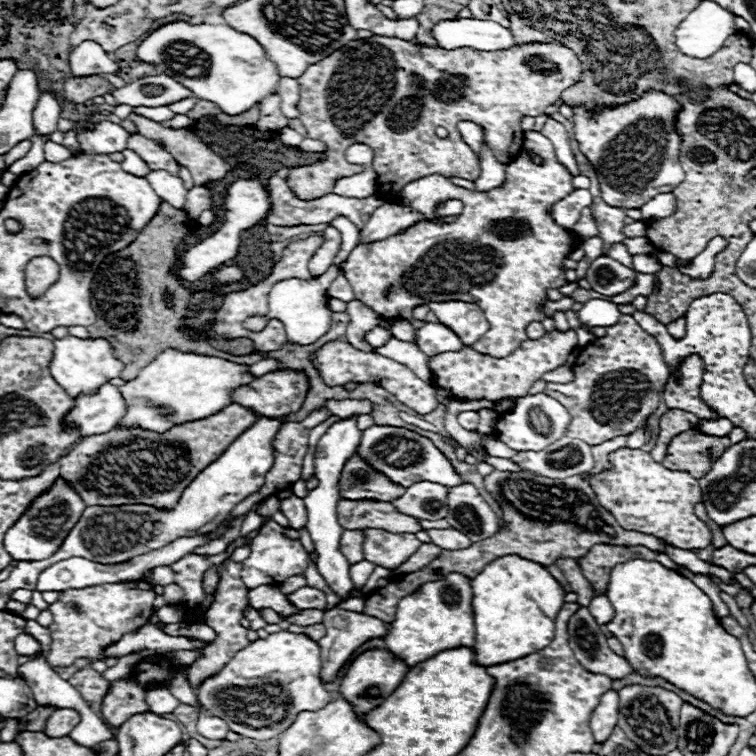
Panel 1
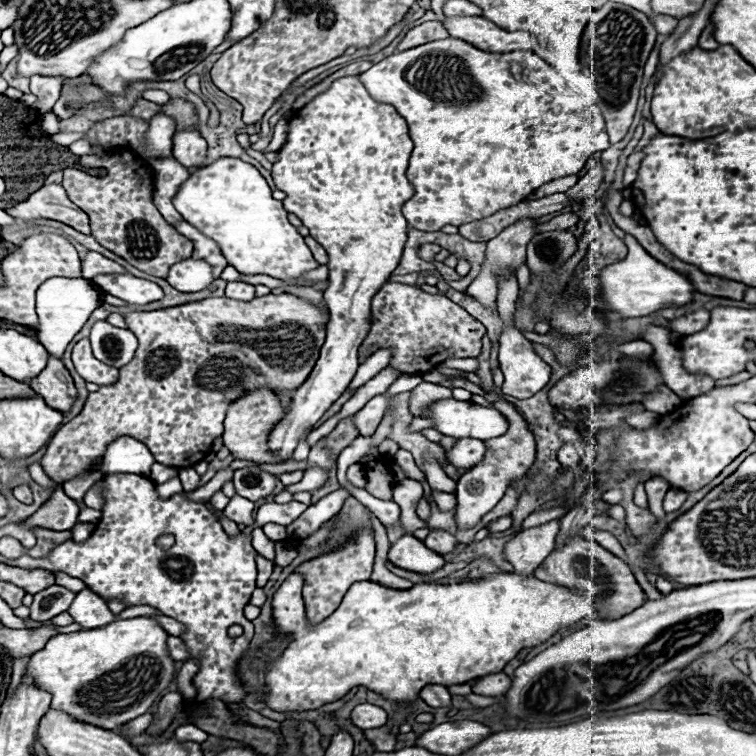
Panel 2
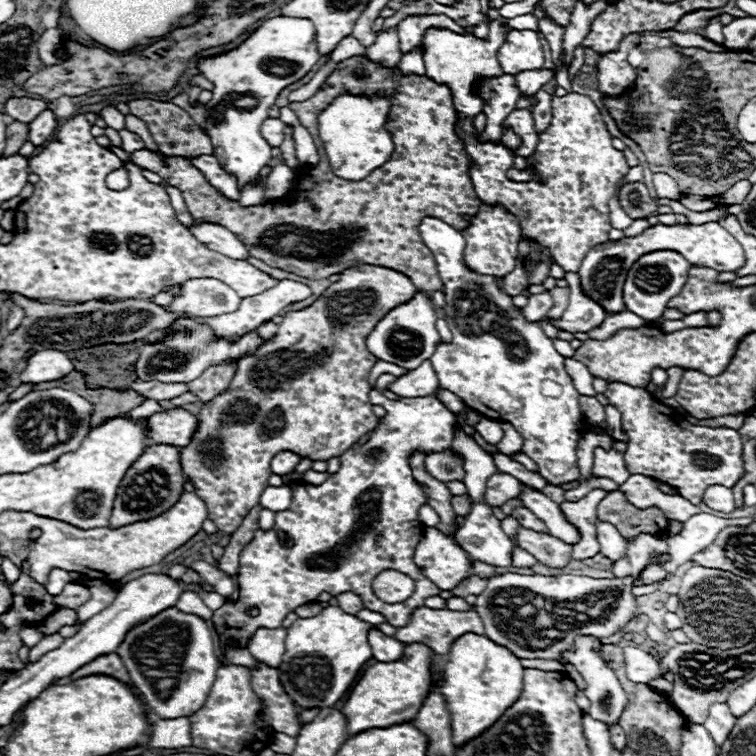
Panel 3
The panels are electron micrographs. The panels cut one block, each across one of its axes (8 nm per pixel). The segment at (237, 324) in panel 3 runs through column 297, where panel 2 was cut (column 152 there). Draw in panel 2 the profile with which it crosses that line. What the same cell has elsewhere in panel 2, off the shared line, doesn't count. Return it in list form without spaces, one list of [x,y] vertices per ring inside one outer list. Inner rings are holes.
[[[98,274],[96,278],[92,278],[92,282],[96,286],[100,286],[106,294],[118,296],[122,300],[126,300],[128,304],[150,304],[154,300],[162,300],[164,292],[158,284],[150,282],[150,280],[142,280],[130,274]]]

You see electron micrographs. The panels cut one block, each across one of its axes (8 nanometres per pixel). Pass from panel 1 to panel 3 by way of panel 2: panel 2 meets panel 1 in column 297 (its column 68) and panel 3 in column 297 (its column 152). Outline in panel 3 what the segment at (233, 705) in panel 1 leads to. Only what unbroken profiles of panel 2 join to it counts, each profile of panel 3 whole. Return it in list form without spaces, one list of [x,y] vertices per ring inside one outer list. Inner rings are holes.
[[[328,606],[312,618],[298,618],[288,628],[286,654],[278,666],[280,682],[294,704],[304,708],[334,706],[358,676],[362,664],[372,658],[368,630],[378,628],[346,614],[340,606]]]

